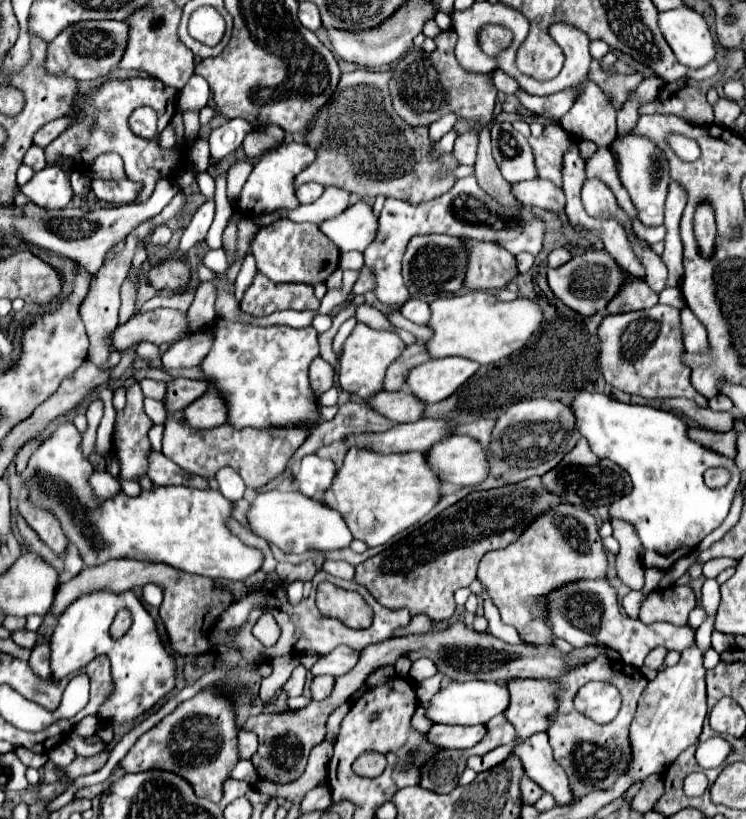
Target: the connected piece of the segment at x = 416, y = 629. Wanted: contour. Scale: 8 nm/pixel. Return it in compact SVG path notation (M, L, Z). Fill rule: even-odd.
M412 616L408 626L404 628L398 628L396 630L396 636L408 636L408 634L424 634L424 632L430 632L432 628L432 622L428 622L426 616Z

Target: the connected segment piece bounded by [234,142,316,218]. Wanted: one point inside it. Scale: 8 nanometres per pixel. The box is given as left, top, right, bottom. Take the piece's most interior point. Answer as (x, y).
(270, 187)

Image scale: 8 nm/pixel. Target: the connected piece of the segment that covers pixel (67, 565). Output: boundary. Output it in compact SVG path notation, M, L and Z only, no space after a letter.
M68 544L68 556L64 558L64 570L68 572L68 576L76 576L76 574L80 574L82 568L84 568L84 562L80 560L78 552Z

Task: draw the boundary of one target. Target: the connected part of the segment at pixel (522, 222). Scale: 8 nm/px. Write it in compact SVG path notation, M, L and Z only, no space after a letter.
M466 176L456 180L454 188L432 201L421 204L410 204L406 200L387 198L378 218L376 240L364 252L364 264L370 266L376 274L374 294L378 300L390 308L400 308L404 300L408 300L408 290L402 282L402 256L412 236L418 234L450 234L460 238L496 242L514 256L520 252L530 252L534 256L540 254L544 244L544 222L534 214L530 206L508 208L490 198L478 184L474 176Z

